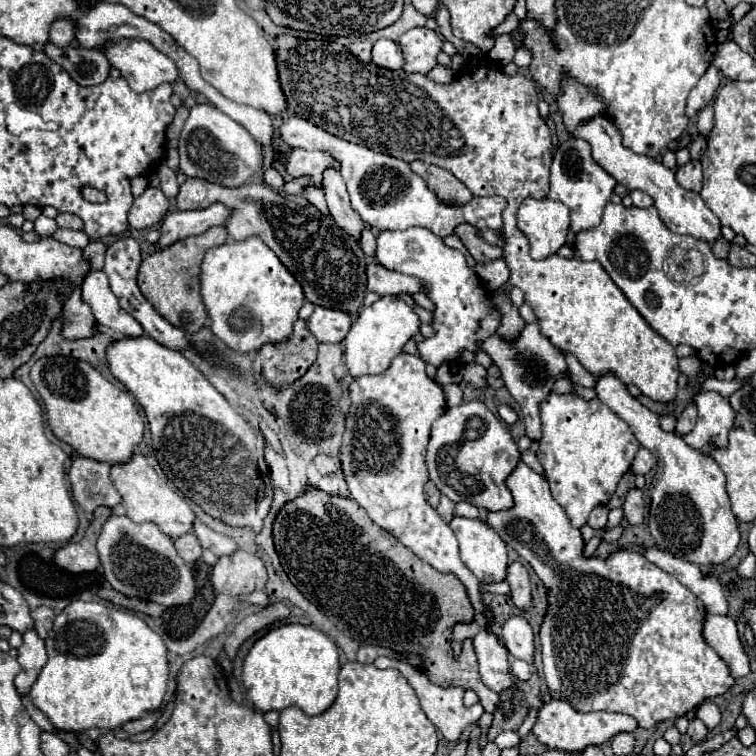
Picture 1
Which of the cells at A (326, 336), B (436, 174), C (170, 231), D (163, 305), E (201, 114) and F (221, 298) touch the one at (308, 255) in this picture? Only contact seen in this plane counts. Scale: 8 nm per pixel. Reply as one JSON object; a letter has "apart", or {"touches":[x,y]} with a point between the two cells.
{"A":{"touches":[336,310]},"B":"apart","C":{"touches":[208,206]},"D":{"touches":[227,232]},"E":{"touches":[220,184]},"F":{"touches":[278,260]}}

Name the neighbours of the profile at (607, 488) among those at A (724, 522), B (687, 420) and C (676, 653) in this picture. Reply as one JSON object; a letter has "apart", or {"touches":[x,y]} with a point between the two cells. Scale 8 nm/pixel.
{"A":{"touches":[620,418]},"B":"apart","C":{"touches":[560,505]}}

